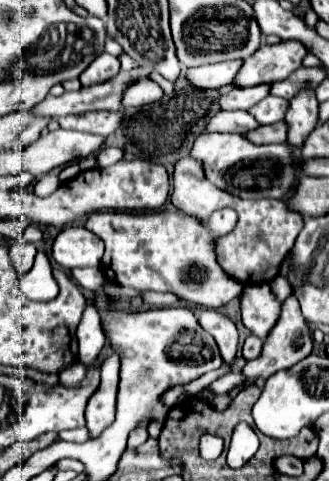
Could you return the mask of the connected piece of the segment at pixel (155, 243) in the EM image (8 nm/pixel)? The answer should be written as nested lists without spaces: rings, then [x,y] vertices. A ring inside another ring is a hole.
[[[221,208],[212,214],[207,226],[195,222],[195,218],[189,218],[187,214],[173,210],[153,214],[91,214],[85,222],[85,228],[105,242],[101,270],[109,282],[135,288],[139,292],[173,292],[185,302],[221,308],[243,290],[243,284],[235,278],[229,278],[221,266],[217,266],[213,238],[231,232],[235,224],[237,212],[233,208]],[[191,270],[199,272],[199,280],[191,276]]]

